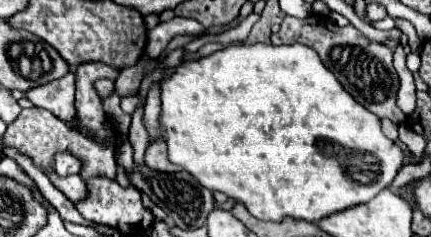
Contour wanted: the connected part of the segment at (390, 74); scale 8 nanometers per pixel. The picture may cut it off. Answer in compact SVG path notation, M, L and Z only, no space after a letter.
M285 17L281 23L281 29L271 37L273 45L283 43L303 43L313 47L323 65L337 77L337 81L343 85L343 89L365 109L369 109L379 119L391 119L393 123L401 123L405 119L405 113L397 107L397 89L399 79L393 69L393 53L387 45L373 43L361 35L353 25L339 27L331 19L321 19L319 23L307 23L307 19L297 17Z

